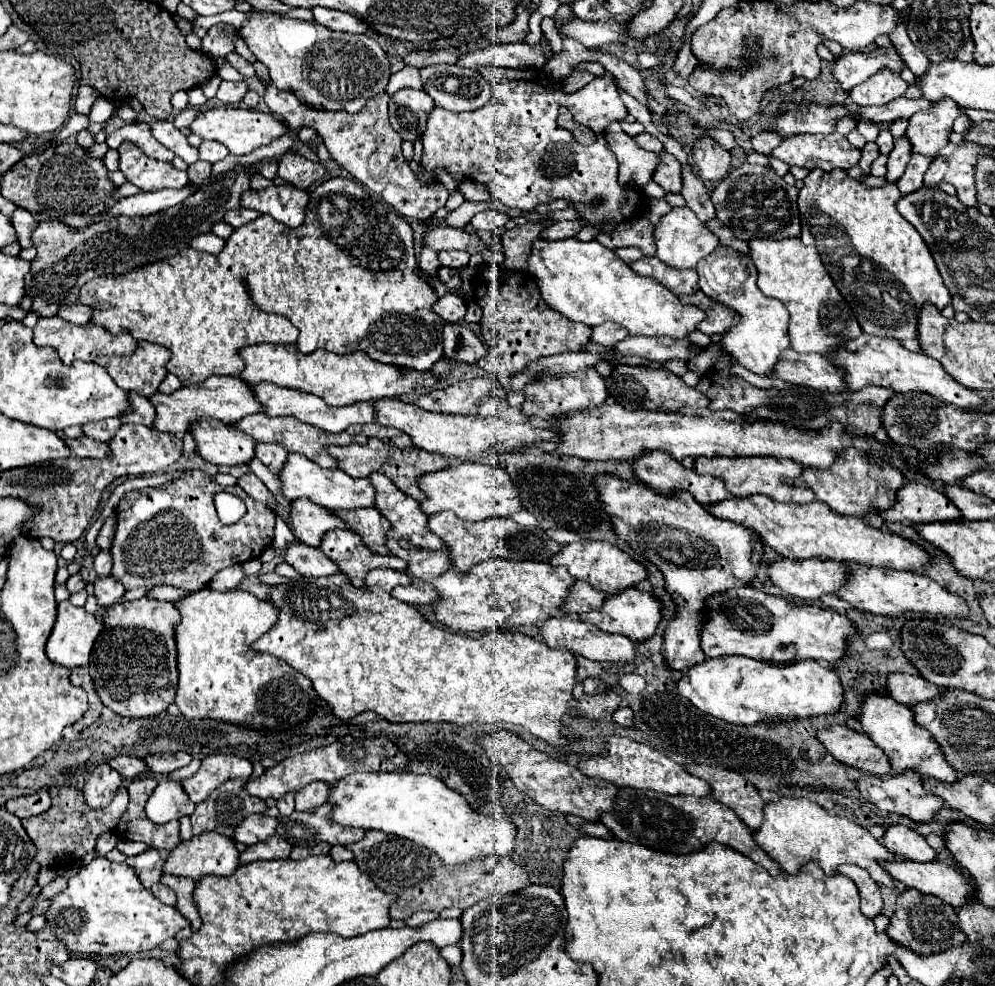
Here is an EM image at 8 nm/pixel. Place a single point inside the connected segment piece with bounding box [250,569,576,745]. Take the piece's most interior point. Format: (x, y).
(363, 650)

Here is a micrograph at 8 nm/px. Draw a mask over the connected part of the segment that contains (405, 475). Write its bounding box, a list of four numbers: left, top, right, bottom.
[328,439,450,501]

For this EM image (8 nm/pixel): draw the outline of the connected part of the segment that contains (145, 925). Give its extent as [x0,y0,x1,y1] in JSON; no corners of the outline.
[44,857,190,955]

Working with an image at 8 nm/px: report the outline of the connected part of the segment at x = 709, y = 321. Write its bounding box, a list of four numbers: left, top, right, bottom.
[690,291,738,335]

